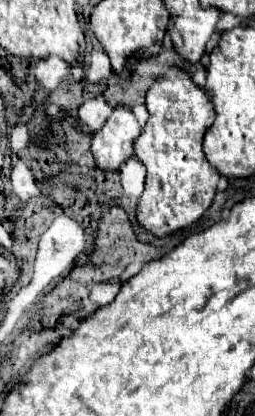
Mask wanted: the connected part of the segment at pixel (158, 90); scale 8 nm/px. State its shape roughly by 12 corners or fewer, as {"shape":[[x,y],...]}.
{"shape":[[186,69],[146,93],[134,145],[138,223],[198,221],[220,175],[202,151],[214,105]]}

